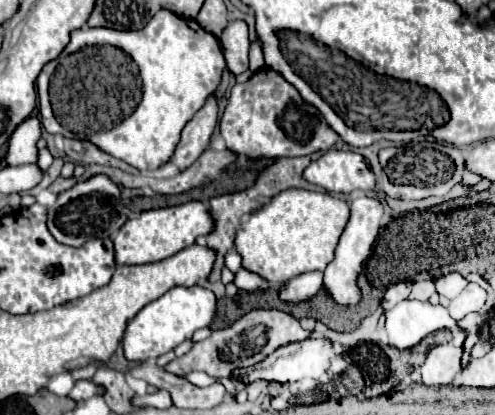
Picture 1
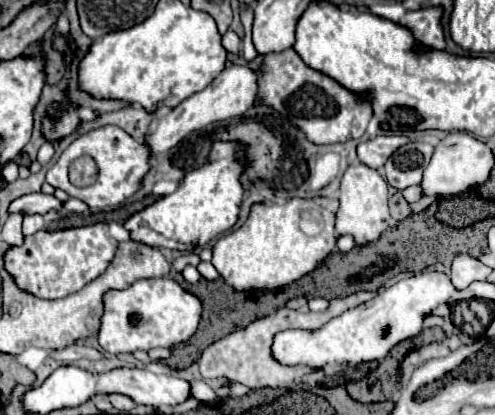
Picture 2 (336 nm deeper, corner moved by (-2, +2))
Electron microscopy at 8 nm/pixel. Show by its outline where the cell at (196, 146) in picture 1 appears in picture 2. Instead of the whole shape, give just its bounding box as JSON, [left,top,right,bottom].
[47,125,149,207]

